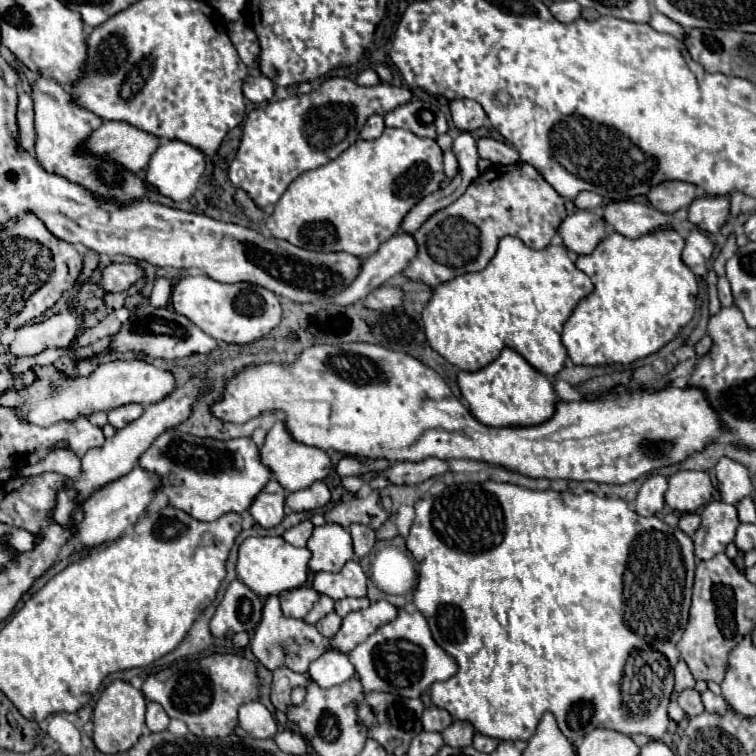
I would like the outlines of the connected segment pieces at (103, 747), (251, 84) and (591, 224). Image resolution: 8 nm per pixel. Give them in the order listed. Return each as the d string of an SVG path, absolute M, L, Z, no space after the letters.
M113 681L99 697L93 711L93 741L101 753L123 753L129 751L137 739L148 731L145 724L145 697L139 689L131 687L125 681Z
M247 75L243 81L243 95L251 103L265 103L273 99L273 83L265 75Z
M575 211L563 219L559 235L569 251L585 255L593 253L597 243L607 235L607 225L605 219L593 211Z

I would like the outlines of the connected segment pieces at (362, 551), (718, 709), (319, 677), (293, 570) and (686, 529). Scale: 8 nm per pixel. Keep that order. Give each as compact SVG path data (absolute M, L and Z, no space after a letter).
M353 523L349 527L349 533L353 537L353 547L355 547L355 555L361 559L365 557L373 545L375 545L375 531L369 529L367 525L361 525L361 523Z
M709 689L705 693L701 693L701 699L703 699L703 705L705 705L705 711L709 713L717 713L717 715L725 715L727 713L727 703L721 695L713 695Z
M327 651L311 663L307 673L321 687L337 687L355 675L355 667L347 659L347 655L337 651Z
M249 537L239 547L237 573L251 591L259 597L269 597L301 587L307 581L309 559L311 551L307 547L293 547L283 537Z
M685 513L679 519L679 529L687 535L693 535L699 529L699 525L701 525L701 517L697 513Z

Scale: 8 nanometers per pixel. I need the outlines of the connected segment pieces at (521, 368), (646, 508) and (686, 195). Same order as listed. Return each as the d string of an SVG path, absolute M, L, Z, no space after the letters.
M505 347L501 355L487 367L467 373L461 371L457 377L463 397L467 399L471 413L489 427L529 427L541 425L553 417L557 395L553 381L533 369L517 351Z
M663 475L647 477L635 499L635 511L645 517L659 513L665 507L665 501L663 501L665 489L667 489L667 479Z
M667 181L657 185L655 189L651 189L651 193L647 195L649 203L663 211L663 213L675 213L679 209L685 209L691 205L691 201L699 195L697 187L691 183L683 183L683 181Z

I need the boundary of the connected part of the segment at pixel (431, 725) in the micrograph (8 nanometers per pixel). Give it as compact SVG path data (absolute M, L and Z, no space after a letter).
M429 707L423 715L423 729L425 731L443 731L449 725L451 717L437 707Z

